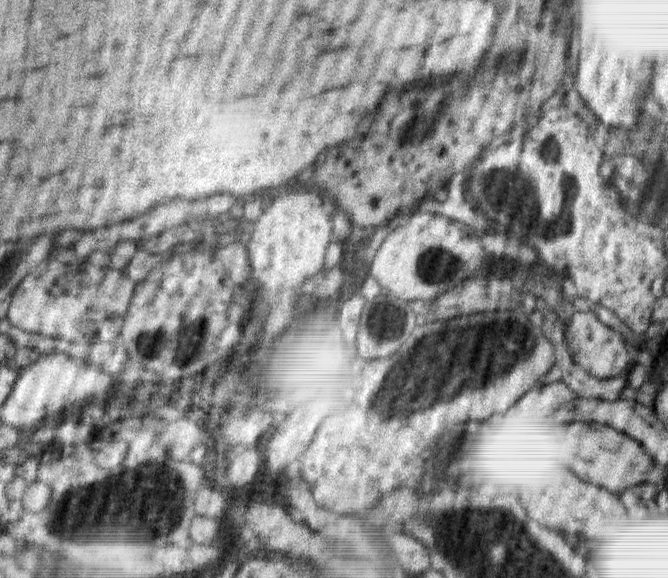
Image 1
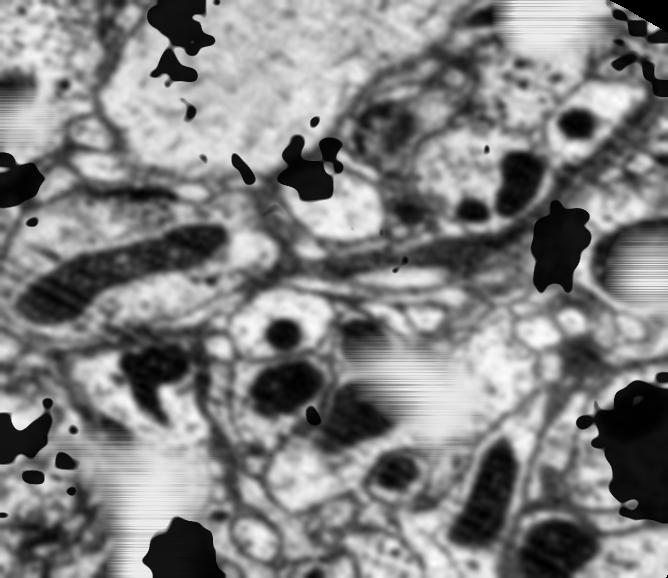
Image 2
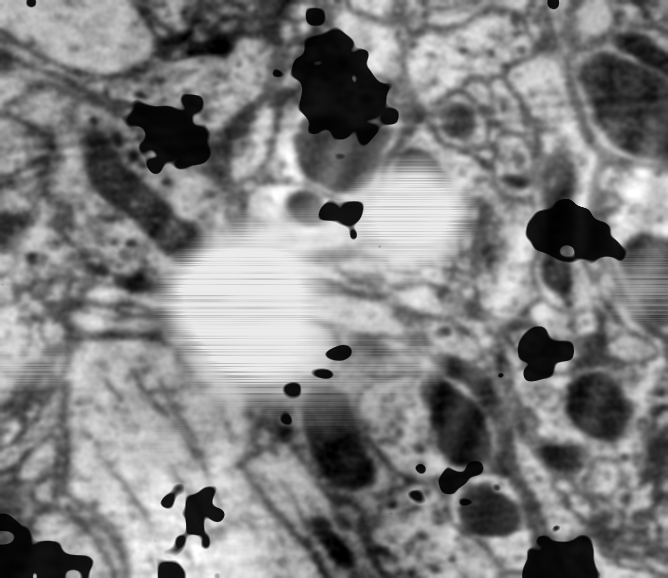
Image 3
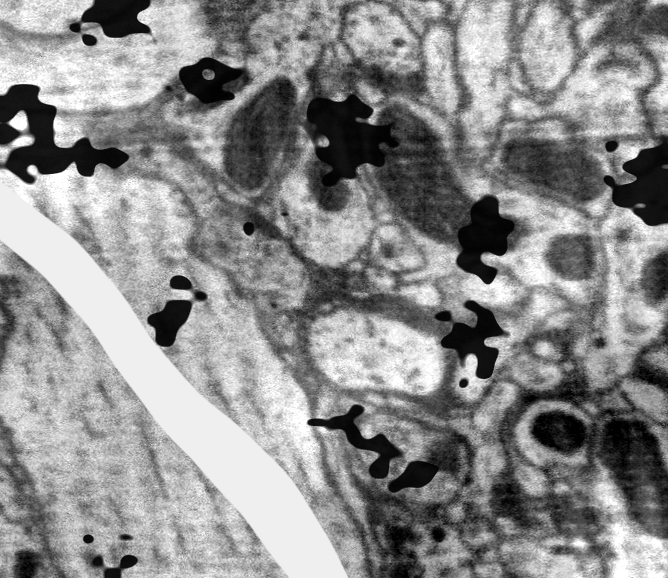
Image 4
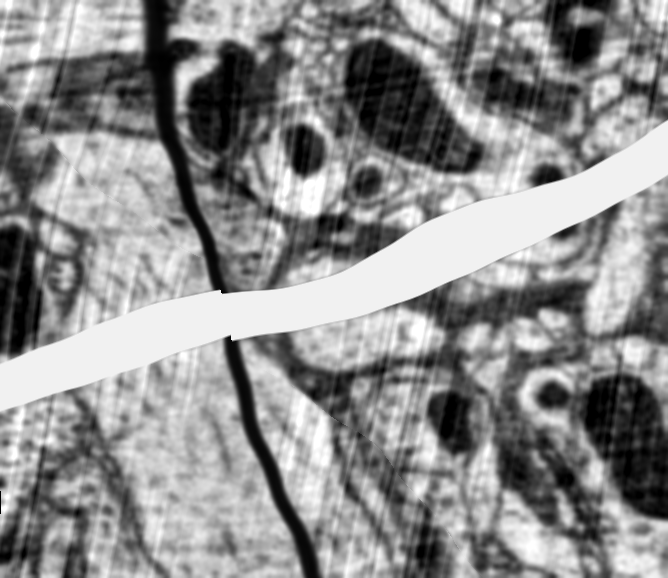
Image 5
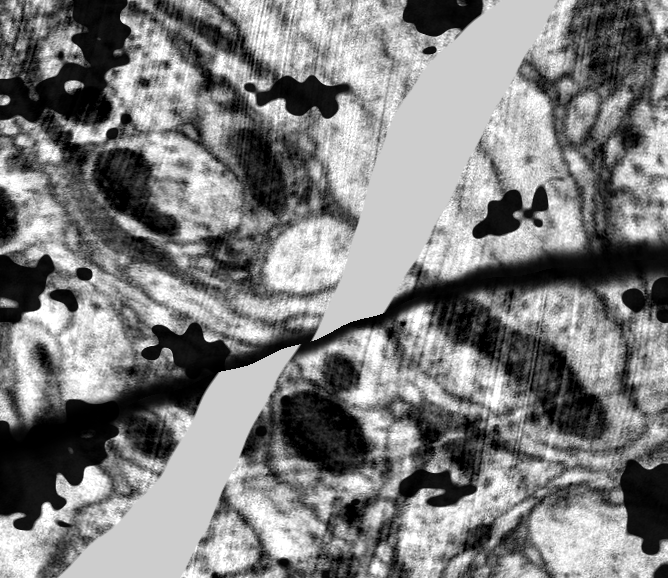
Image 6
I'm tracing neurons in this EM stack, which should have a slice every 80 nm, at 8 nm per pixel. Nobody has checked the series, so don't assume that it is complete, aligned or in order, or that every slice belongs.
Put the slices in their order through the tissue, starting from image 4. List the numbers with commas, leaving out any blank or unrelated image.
4, 5, 1, 2, 6, 3

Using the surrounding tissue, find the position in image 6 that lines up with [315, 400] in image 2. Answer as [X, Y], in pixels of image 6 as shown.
[289, 432]

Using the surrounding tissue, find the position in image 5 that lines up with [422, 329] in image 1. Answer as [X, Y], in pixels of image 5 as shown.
[370, 144]

